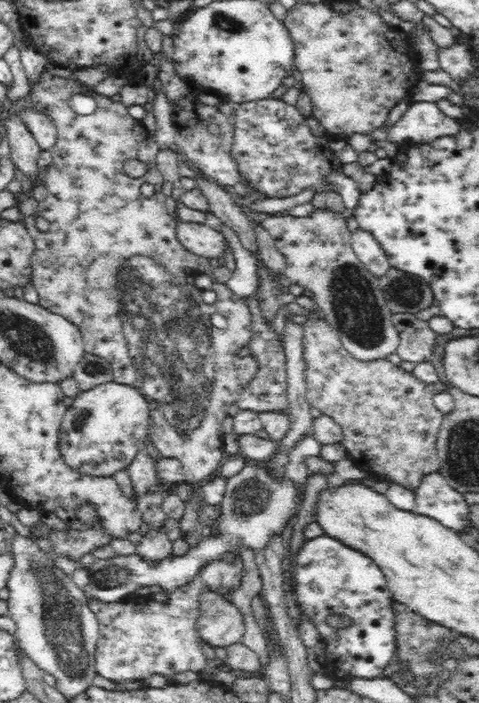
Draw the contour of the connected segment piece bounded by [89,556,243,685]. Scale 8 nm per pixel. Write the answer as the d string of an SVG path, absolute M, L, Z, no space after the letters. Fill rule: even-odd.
M234 556L234 560L212 560L208 562L204 570L200 571L196 576L192 576L192 580L188 580L187 584L180 586L176 590L172 591L166 601L157 602L155 600L150 600L150 602L124 602L117 601L114 603L102 603L98 600L89 600L90 609L93 610L98 617L98 623L102 627L102 634L100 640L98 640L98 646L95 648L94 664L97 674L112 680L115 683L124 685L132 680L143 680L145 678L150 678L153 674L158 674L158 676L182 676L182 672L202 672L202 676L206 676L206 672L211 672L214 667L213 661L210 656L206 656L206 652L210 652L210 648L214 648L214 645L210 645L208 641L204 641L200 637L200 633L197 632L197 619L199 617L199 600L201 599L201 592L205 591L205 588L209 588L210 591L218 592L222 596L222 592L229 592L237 590L240 586L240 581L243 574L243 556Z

